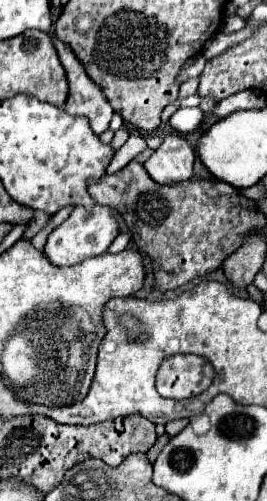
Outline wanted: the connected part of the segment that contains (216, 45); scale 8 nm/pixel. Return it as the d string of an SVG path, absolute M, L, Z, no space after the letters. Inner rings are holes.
M251 26L241 30L241 32L235 32L235 34L223 34L223 32L217 32L215 38L211 38L207 44L205 44L205 50L203 50L203 56L207 60L211 60L215 54L221 54L225 48L229 48L231 44L239 42L239 40L245 40L245 36L251 36Z

